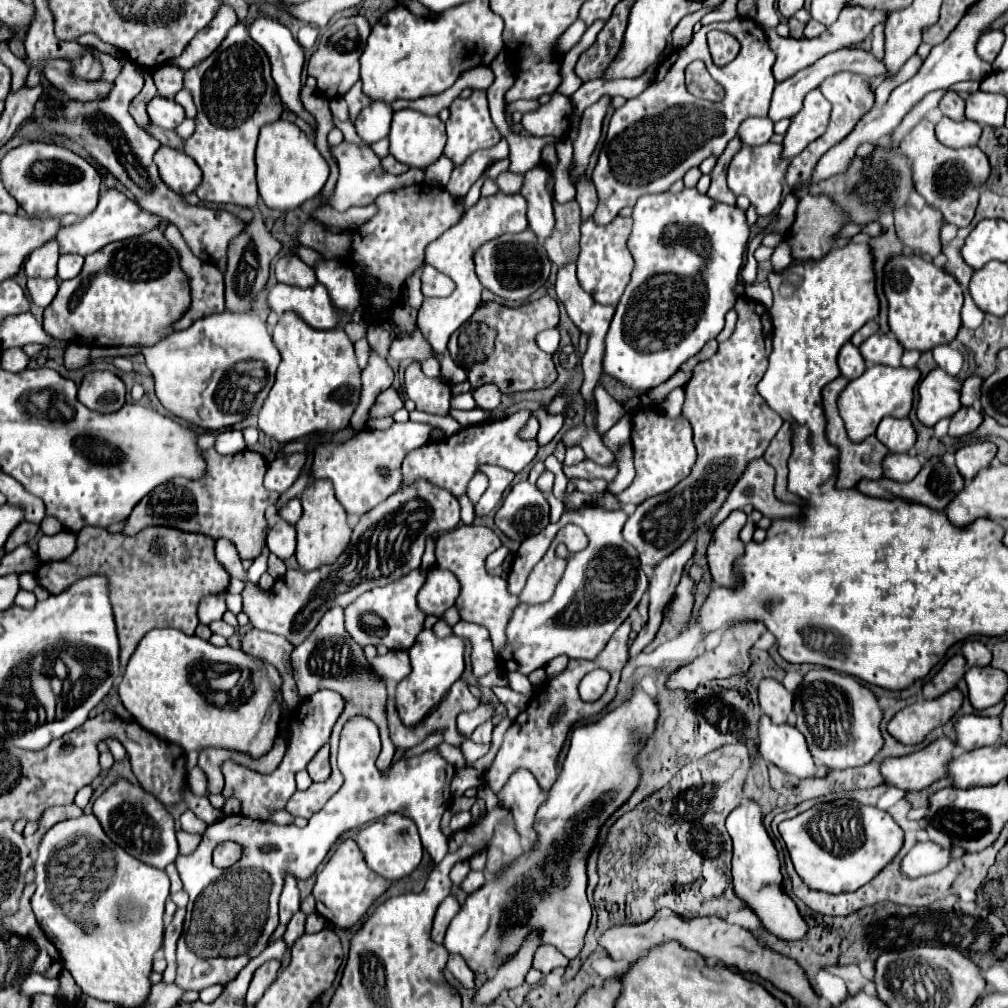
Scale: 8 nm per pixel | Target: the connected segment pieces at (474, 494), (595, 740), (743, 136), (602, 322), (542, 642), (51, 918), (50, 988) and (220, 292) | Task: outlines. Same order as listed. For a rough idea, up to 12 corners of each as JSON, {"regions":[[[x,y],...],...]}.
{"regions":[[[478,472],[468,486],[468,498],[478,504],[488,478]],[[640,686],[572,732],[538,842],[468,896],[444,946],[472,972],[526,934],[576,958],[586,858],[634,792],[658,708]],[[748,118],[738,136],[746,146],[766,144],[774,134],[770,118]],[[576,266],[558,270],[556,294],[572,322],[588,336],[580,388],[592,406],[594,374],[602,372],[604,336],[612,306],[594,302]],[[564,512],[522,542],[508,590],[568,522],[588,536],[552,600],[506,626],[518,672],[596,658],[648,588],[622,538],[626,512]],[[94,814],[40,842],[36,920],[80,990],[140,1006],[170,888]],[[28,974],[20,984],[24,994],[56,994],[58,980]],[[180,230],[164,236],[180,254],[190,284],[190,308],[172,330],[224,312],[224,278],[190,250]]]}

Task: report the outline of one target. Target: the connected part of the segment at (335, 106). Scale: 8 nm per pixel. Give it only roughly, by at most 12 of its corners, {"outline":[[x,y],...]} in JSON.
{"outline":[[342,98],[329,102],[332,114],[339,120],[349,116],[347,103]]}

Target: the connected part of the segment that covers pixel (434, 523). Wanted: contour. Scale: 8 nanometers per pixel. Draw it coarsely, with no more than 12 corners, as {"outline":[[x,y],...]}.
{"outline":[[416,482],[366,512],[332,566],[246,578],[252,626],[306,640],[332,606],[420,568],[426,536],[460,524],[458,500]]}

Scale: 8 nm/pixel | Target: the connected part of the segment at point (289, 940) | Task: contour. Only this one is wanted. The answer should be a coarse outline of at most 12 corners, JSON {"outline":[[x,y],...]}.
{"outline":[[302,910],[288,922],[282,940],[292,946],[304,934],[306,914]]}

